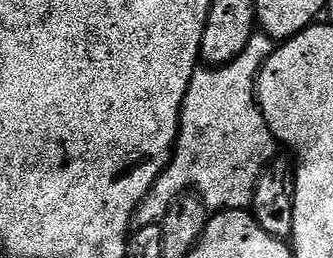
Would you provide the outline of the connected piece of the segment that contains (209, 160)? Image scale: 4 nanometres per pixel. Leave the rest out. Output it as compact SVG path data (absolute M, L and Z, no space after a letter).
M256 34L248 42L248 46L231 64L217 66L200 66L194 71L192 82L188 86L188 94L184 98L184 106L180 114L178 141L174 144L174 155L170 165L163 170L160 178L148 190L148 194L138 203L136 213L137 227L157 224L166 217L172 202L180 196L196 190L210 210L246 210L253 205L256 182L263 168L275 159L276 141L272 130L264 122L262 108L258 105L257 79L262 65L274 52L275 41L265 34Z

